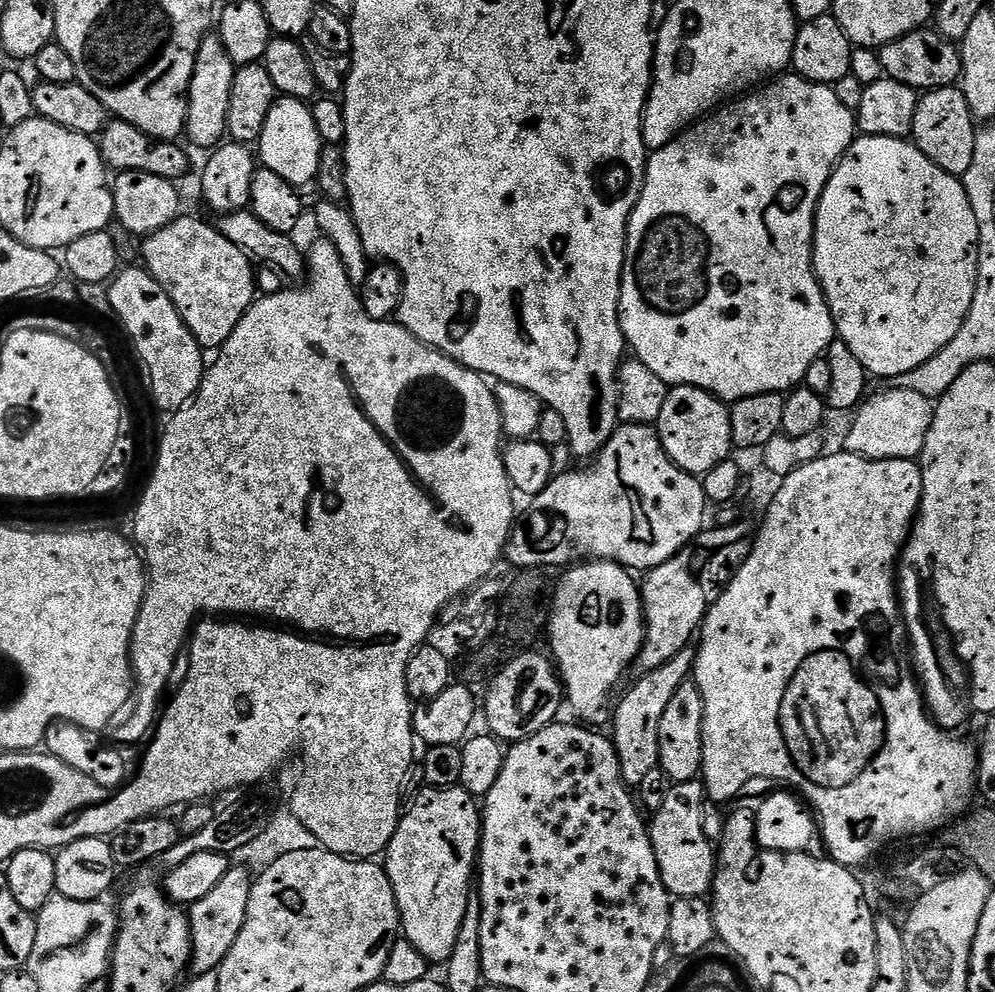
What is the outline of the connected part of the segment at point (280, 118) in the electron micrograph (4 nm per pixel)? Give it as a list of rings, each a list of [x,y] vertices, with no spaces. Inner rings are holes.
[[[277,99],[270,114],[266,114],[266,126],[262,126],[262,134],[258,141],[259,163],[274,170],[274,174],[278,174],[278,178],[282,178],[287,184],[311,185],[318,174],[321,147],[322,141],[318,134],[318,126],[314,126],[311,107],[303,100]]]

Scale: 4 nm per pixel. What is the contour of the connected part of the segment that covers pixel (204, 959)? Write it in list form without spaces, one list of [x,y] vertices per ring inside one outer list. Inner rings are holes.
[[[232,866],[222,880],[214,886],[210,894],[191,905],[188,912],[188,924],[192,927],[192,962],[193,973],[216,972],[220,964],[230,954],[230,946],[238,942],[242,922],[246,922],[246,906],[250,906],[250,890],[253,873],[249,869]]]

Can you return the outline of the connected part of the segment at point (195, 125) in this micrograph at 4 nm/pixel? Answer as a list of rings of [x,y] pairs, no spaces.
[[[209,34],[198,46],[196,61],[194,62],[194,74],[188,87],[188,123],[186,136],[189,136],[200,148],[212,150],[225,139],[228,130],[228,111],[230,110],[230,90],[234,82],[234,74],[237,65],[233,64],[230,54],[226,54],[226,46],[222,44],[219,34]]]

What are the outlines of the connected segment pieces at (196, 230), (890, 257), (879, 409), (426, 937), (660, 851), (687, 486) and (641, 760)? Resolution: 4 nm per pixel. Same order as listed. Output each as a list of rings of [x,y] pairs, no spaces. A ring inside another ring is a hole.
[[[187,214],[177,216],[174,222],[162,226],[162,230],[143,237],[142,244],[143,267],[166,290],[201,349],[223,348],[230,334],[234,334],[234,326],[242,322],[246,310],[258,296],[257,273],[252,270],[253,261],[248,253],[234,246],[209,221],[207,224]]]
[[[860,134],[836,165],[830,182],[826,182],[824,193],[820,196],[820,204],[816,207],[816,233],[812,236],[812,265],[828,303],[832,321],[836,324],[838,339],[854,350],[854,358],[862,362],[869,377],[895,378],[914,370],[914,366],[922,366],[926,358],[934,358],[934,354],[938,354],[938,350],[947,346],[956,337],[958,330],[962,330],[962,322],[966,322],[970,314],[970,302],[974,302],[978,270],[978,218],[974,218],[974,210],[970,210],[970,198],[966,198],[963,183],[946,170],[934,166],[934,162],[930,162],[930,158],[926,158],[926,154],[922,154],[922,150],[918,150],[911,139]]]
[[[889,386],[885,392],[874,392],[855,409],[852,425],[844,436],[843,451],[871,460],[916,460],[926,446],[926,434],[930,434],[936,413],[933,401],[914,394],[914,390],[895,386]]]
[[[459,786],[425,787],[423,791],[401,815],[394,838],[390,838],[383,853],[382,867],[394,886],[403,939],[410,941],[433,965],[443,965],[450,954],[454,954],[454,942],[458,942],[458,929],[462,926],[462,917],[466,915],[468,890],[473,887],[474,873],[478,868],[482,808],[477,797]]]
[[[699,779],[685,784],[672,784],[665,794],[656,817],[650,820],[650,835],[654,846],[654,858],[662,874],[662,882],[673,897],[703,896],[712,891],[716,877],[717,849],[706,838],[702,830],[702,814],[706,803],[706,793]]]
[[[646,424],[617,427],[606,446],[589,464],[592,464],[589,468],[553,475],[546,490],[531,497],[528,513],[525,516],[523,513],[508,537],[506,560],[513,564],[513,569],[548,570],[551,564],[572,566],[581,558],[599,558],[629,570],[651,570],[674,558],[705,531],[704,511],[708,512],[710,505],[704,497],[704,485],[664,453],[655,427]]]
[[[689,646],[682,649],[678,654],[674,654],[674,658],[670,658],[670,662],[662,662],[662,666],[643,673],[639,677],[641,680],[621,698],[620,705],[617,708],[615,705],[610,716],[610,729],[612,728],[610,739],[618,754],[618,766],[622,770],[622,778],[629,789],[636,790],[639,784],[644,784],[651,778],[652,771],[655,773],[659,769],[658,725],[662,722],[662,714],[670,703],[670,698],[674,698],[674,690],[678,690],[678,686],[682,686],[682,682],[686,682],[693,675],[695,663],[696,648]]]

